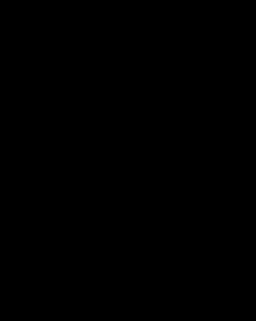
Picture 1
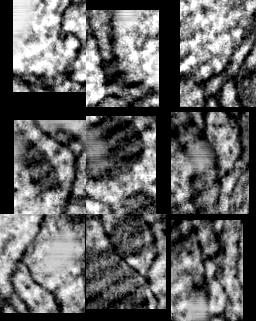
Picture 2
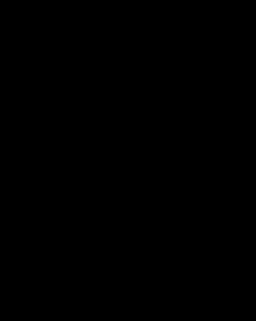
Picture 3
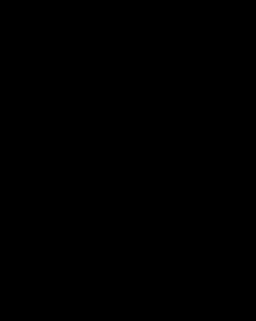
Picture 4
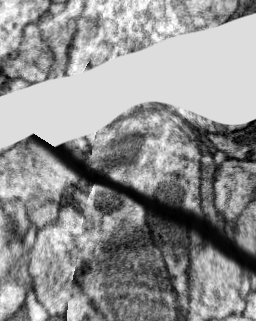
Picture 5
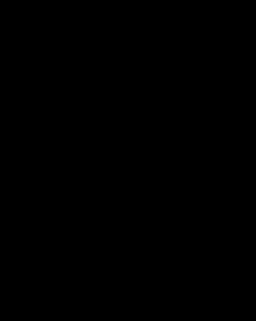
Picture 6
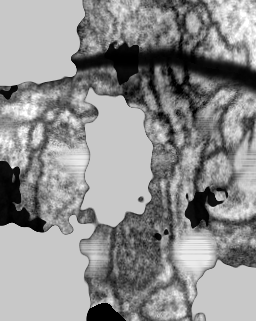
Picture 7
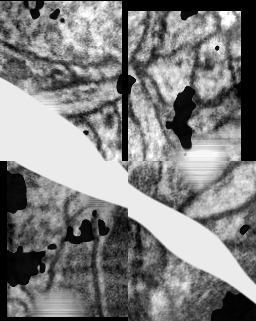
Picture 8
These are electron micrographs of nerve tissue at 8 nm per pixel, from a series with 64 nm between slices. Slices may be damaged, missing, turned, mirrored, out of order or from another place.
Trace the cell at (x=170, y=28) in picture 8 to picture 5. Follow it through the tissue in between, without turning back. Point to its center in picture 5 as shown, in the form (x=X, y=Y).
(x=30, y=67)

